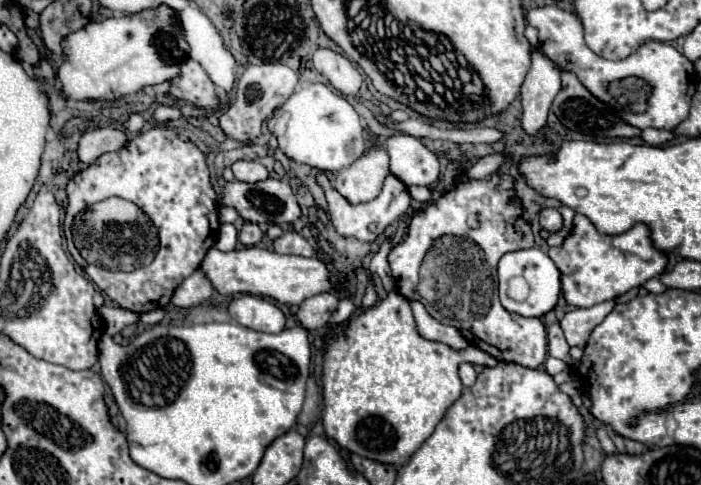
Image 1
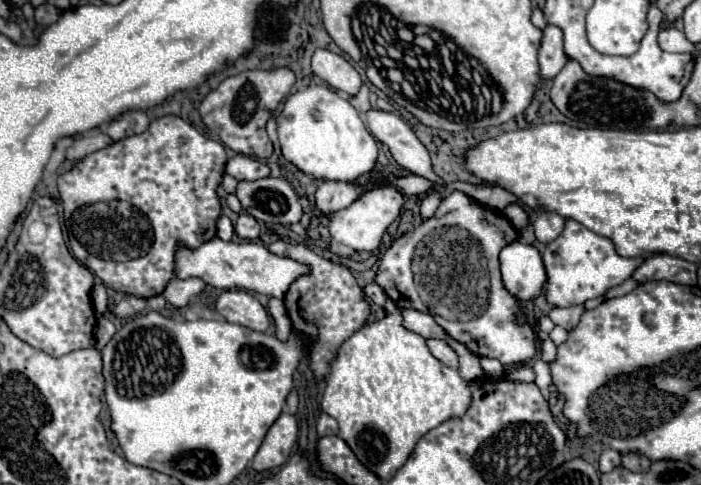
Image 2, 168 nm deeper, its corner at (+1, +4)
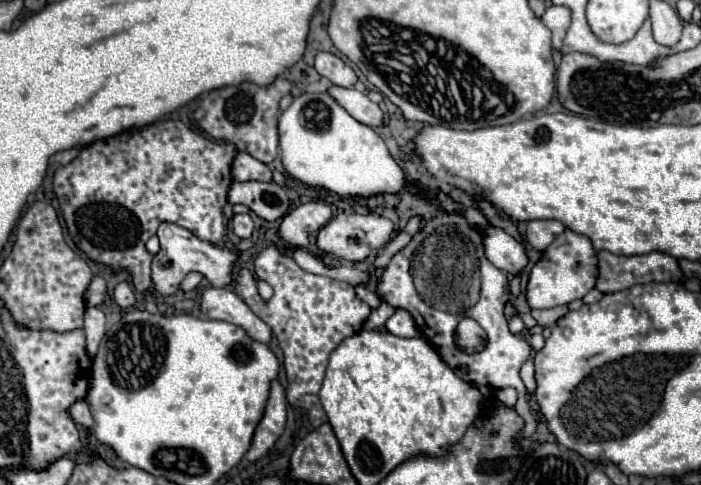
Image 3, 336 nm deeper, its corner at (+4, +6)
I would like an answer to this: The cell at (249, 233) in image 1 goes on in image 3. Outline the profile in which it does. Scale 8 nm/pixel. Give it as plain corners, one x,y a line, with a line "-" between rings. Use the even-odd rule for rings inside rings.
235,214
231,218
231,224
233,224
233,230
239,238
251,238
253,234
253,220
249,214

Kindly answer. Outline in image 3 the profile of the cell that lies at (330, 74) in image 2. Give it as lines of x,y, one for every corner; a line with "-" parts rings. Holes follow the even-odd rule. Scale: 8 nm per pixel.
319,52
317,58
315,58
315,70
329,78
333,84
337,86
343,86
343,88
349,88
357,82
357,74
353,72
351,66
347,66
341,58
329,54
329,52

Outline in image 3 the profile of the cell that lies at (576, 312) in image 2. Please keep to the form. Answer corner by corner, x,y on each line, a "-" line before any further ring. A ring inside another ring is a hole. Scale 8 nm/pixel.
557,306
557,308
549,308
549,310
531,310
533,318
541,324
541,326
553,326
563,314
567,314
567,306

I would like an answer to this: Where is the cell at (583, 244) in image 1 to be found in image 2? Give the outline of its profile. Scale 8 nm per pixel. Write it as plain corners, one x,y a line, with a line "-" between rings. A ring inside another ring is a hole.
566,220
562,234
546,246
542,258
548,274
546,300
554,306
576,306
584,304
590,298
604,296
610,288
620,286
624,280
628,280
634,274
634,270
644,262
642,256
620,256
610,238
598,236
596,232
584,228
576,220

